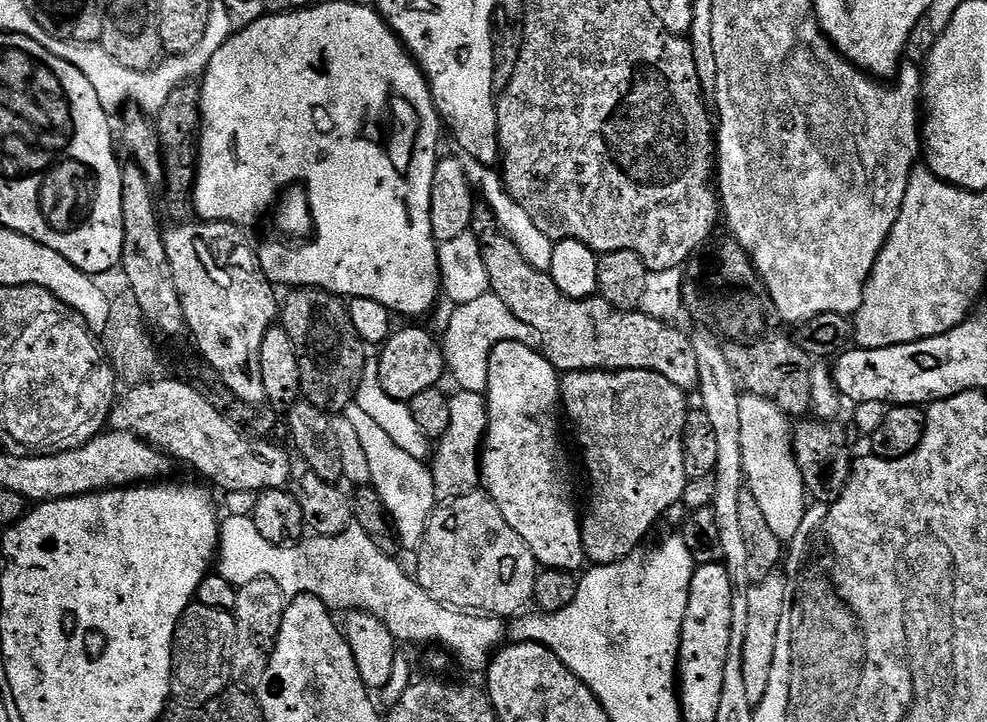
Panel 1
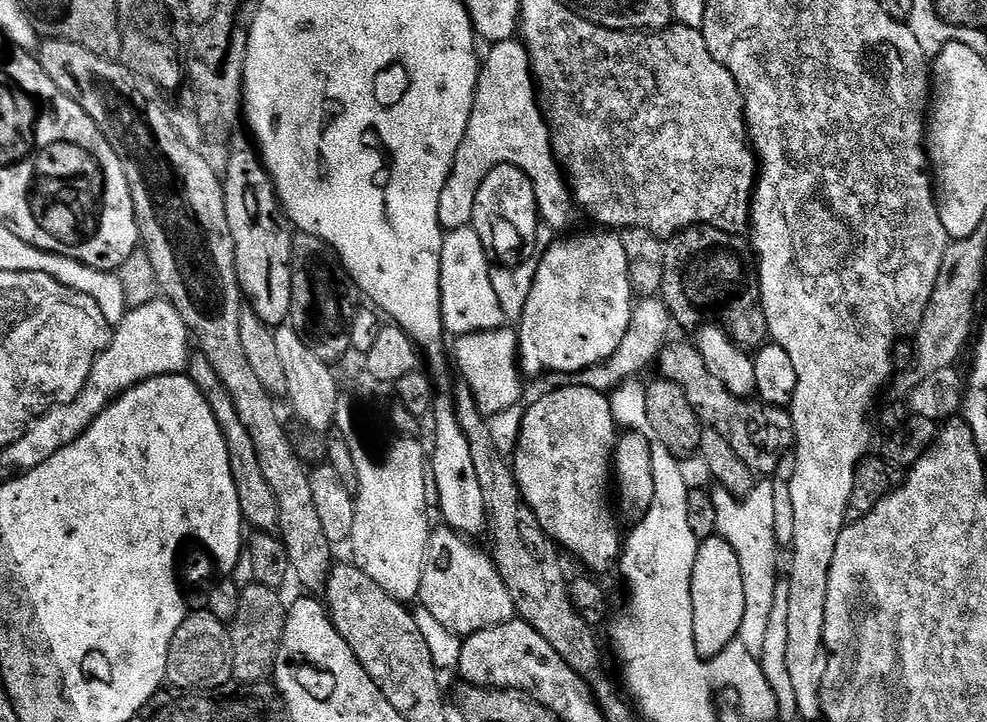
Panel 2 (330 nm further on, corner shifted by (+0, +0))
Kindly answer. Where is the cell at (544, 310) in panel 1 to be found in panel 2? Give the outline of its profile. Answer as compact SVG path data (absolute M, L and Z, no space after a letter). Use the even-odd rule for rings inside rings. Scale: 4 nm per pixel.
M691 343L665 344L658 357L660 376L669 380L673 386L684 389L688 393L688 402L700 418L701 423L719 433L731 442L742 462L746 462L757 476L771 477L775 475L780 464L780 451L790 448L790 414L787 409L770 406L758 400L752 400L750 406L742 408L742 398L729 391L728 387L712 374L706 362L700 357L700 351ZM763 428L762 445L758 443L758 434Z

